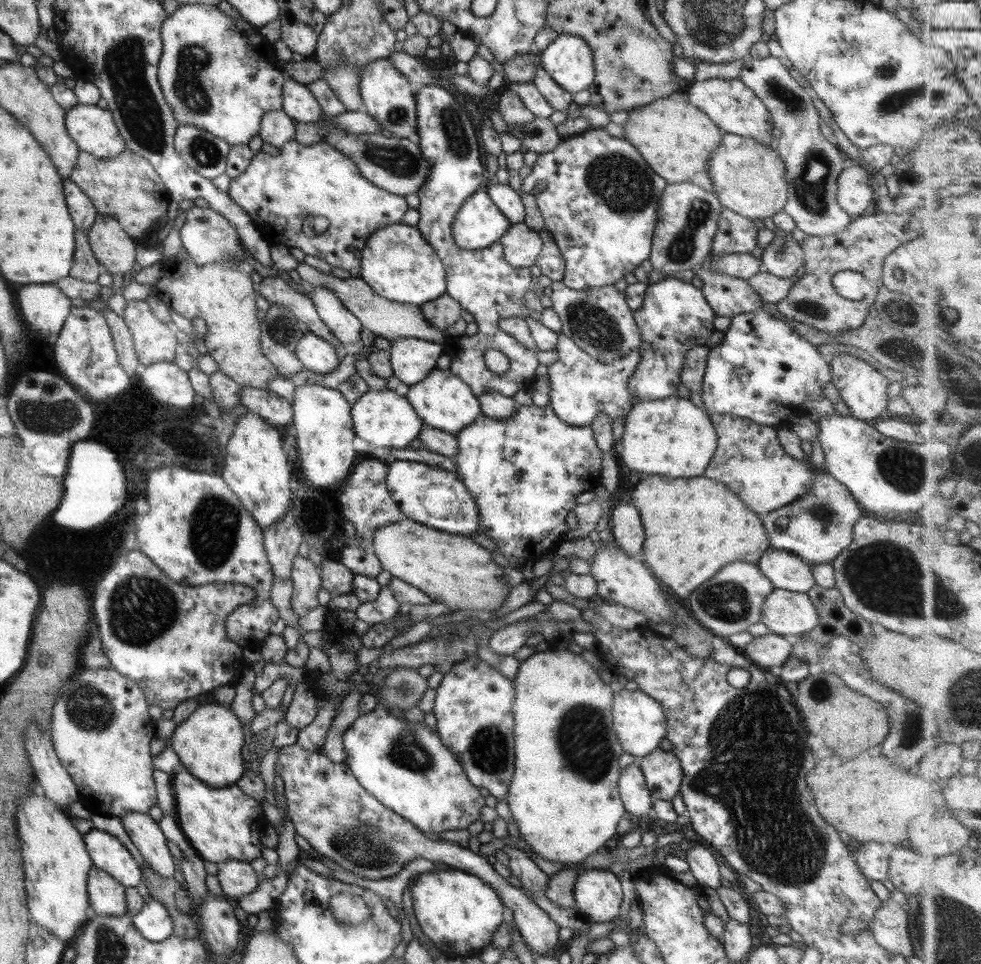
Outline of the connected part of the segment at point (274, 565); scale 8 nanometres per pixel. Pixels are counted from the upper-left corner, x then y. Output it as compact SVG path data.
M290 508L281 521L262 530L262 540L273 579L290 580L292 561L298 556L299 544L303 540Z

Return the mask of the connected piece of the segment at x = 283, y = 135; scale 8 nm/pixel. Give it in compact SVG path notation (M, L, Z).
M271 110L261 116L258 135L262 142L280 149L284 142L292 138L294 122L282 110Z

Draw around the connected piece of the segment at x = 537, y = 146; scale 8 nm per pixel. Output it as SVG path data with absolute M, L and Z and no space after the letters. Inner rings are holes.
M535 118L531 123L521 126L508 126L505 133L521 140L521 151L551 152L562 141L549 118Z

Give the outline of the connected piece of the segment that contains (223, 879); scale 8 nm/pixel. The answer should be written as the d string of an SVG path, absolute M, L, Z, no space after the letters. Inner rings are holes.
M229 859L218 866L215 886L220 886L223 895L230 901L241 895L252 893L258 884L255 872L248 862Z

